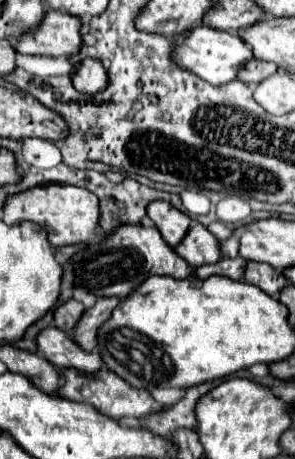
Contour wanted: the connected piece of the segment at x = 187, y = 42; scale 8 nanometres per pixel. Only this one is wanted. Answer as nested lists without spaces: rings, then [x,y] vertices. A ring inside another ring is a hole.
[[[205,24],[193,28],[193,32],[177,36],[175,42],[177,42],[177,50],[173,50],[175,62],[181,68],[191,70],[199,78],[207,80],[209,84],[227,84],[227,82],[235,80],[237,72],[249,60],[255,58],[253,50],[245,44],[245,40],[241,40],[241,36],[231,34],[231,32],[223,32],[223,30],[215,30],[215,28],[205,26]]]

